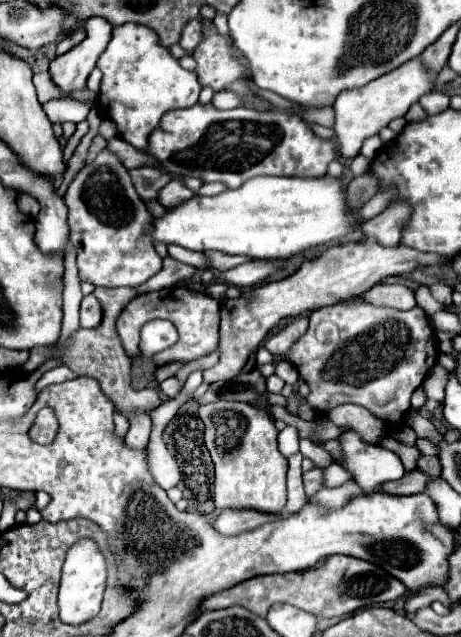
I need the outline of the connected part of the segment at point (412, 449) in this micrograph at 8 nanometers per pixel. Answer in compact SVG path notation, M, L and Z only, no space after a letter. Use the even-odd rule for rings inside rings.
M391 436L383 438L381 444L383 444L385 448L389 448L389 450L393 450L395 454L399 454L399 458L403 460L405 472L411 472L411 470L417 468L417 460L419 460L419 456L421 456L421 452L417 450L417 446L407 446L407 444L391 438Z

